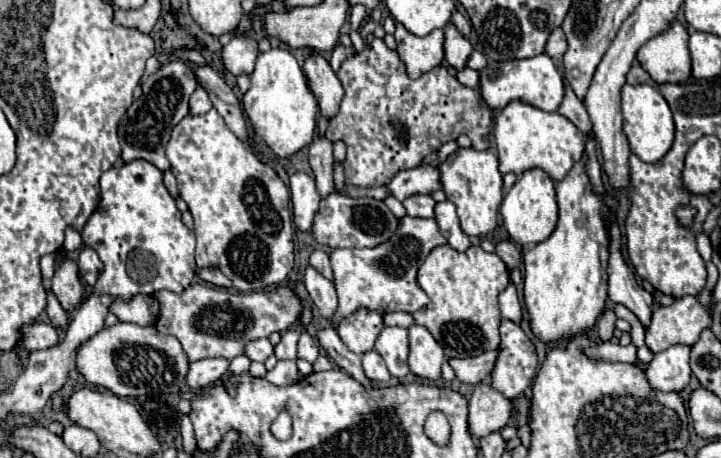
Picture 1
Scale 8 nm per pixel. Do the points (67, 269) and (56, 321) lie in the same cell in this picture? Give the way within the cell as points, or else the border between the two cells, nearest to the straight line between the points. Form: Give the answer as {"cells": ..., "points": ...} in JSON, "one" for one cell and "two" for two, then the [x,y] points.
{"cells":"two","points":[[49,289],[55,294],[55,297],[59,300],[61,307],[63,307],[63,309],[69,315],[71,315]]}

